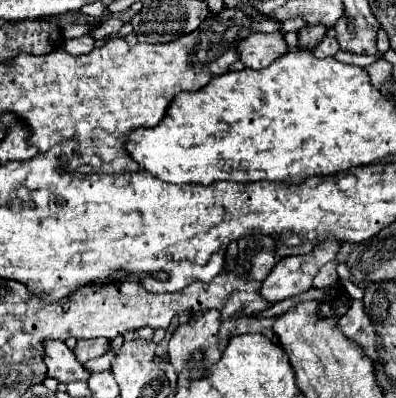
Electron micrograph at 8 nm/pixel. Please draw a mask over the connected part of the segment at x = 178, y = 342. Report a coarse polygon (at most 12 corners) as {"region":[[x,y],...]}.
{"region":[[196,312],[180,324],[168,356],[176,372],[196,348],[206,365],[215,364],[228,345],[218,336],[220,312]]}

